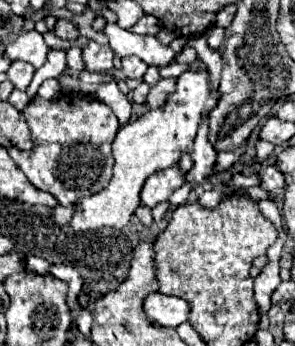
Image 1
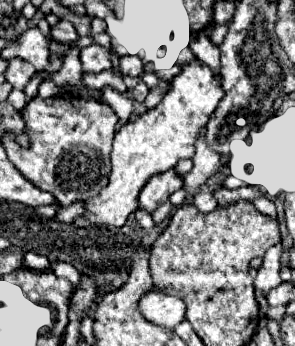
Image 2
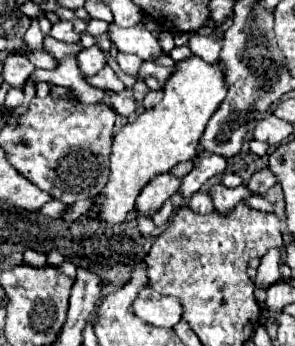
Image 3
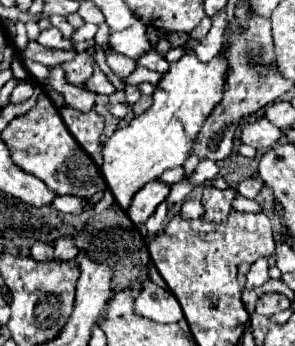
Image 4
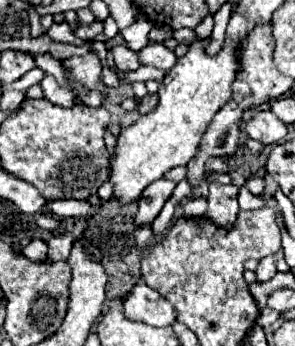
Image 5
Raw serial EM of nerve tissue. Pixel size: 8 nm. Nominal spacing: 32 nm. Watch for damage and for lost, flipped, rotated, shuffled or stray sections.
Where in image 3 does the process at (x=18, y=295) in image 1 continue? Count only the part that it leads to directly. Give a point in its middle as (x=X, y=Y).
(x=38, y=299)

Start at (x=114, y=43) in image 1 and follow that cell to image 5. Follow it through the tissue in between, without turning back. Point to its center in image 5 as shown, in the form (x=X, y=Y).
(x=136, y=37)

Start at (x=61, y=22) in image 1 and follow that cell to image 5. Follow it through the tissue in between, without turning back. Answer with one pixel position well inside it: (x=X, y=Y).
(x=63, y=33)

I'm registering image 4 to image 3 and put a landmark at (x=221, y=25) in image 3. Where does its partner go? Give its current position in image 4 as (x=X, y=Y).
(x=218, y=27)

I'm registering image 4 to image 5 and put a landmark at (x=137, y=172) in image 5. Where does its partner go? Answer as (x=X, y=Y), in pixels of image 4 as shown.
(x=129, y=176)

